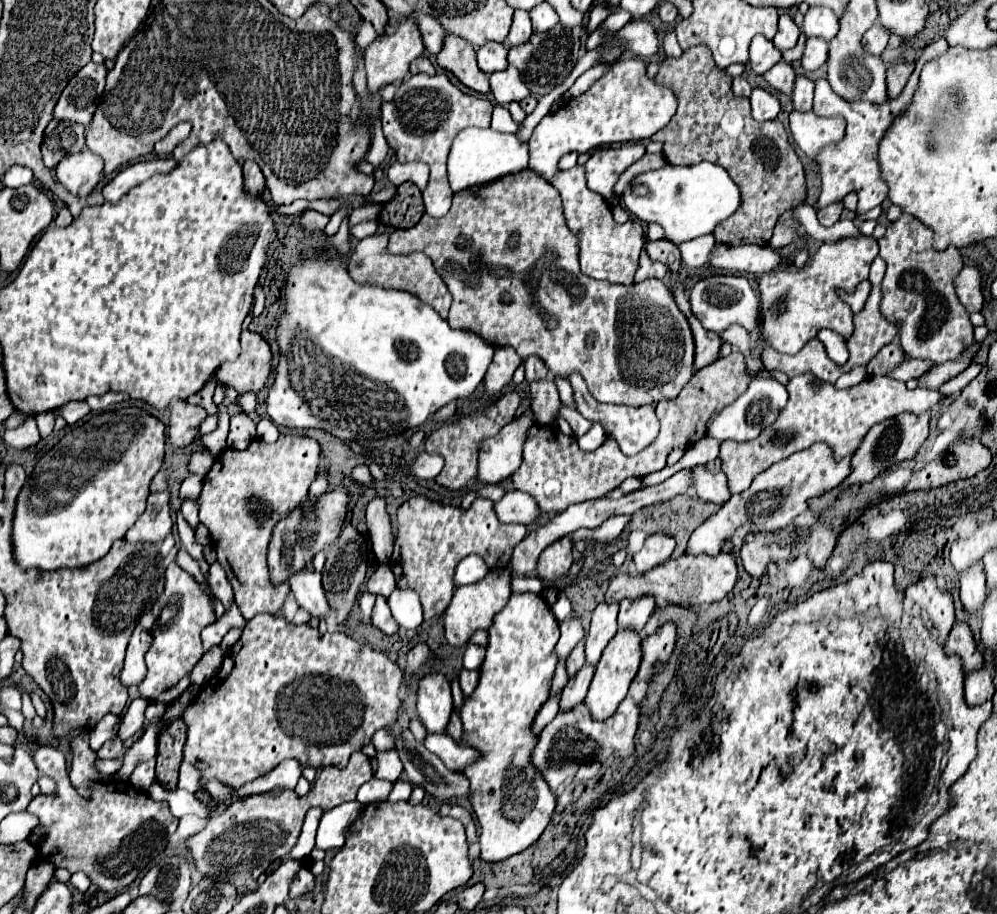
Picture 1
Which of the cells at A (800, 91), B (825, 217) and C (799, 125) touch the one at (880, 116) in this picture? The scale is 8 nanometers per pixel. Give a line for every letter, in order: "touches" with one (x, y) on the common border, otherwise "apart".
A: touches (813, 95)
B: touches (830, 204)
C: touches (844, 129)

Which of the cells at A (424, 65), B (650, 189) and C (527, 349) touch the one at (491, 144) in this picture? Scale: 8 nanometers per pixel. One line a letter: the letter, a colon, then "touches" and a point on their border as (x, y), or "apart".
A: apart
B: apart
C: touches (502, 176)

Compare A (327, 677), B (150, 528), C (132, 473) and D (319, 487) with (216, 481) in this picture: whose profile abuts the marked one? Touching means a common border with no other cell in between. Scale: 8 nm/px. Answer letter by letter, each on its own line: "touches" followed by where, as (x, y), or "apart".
A: touches (263, 613)
B: apart
C: apart
D: touches (310, 485)

